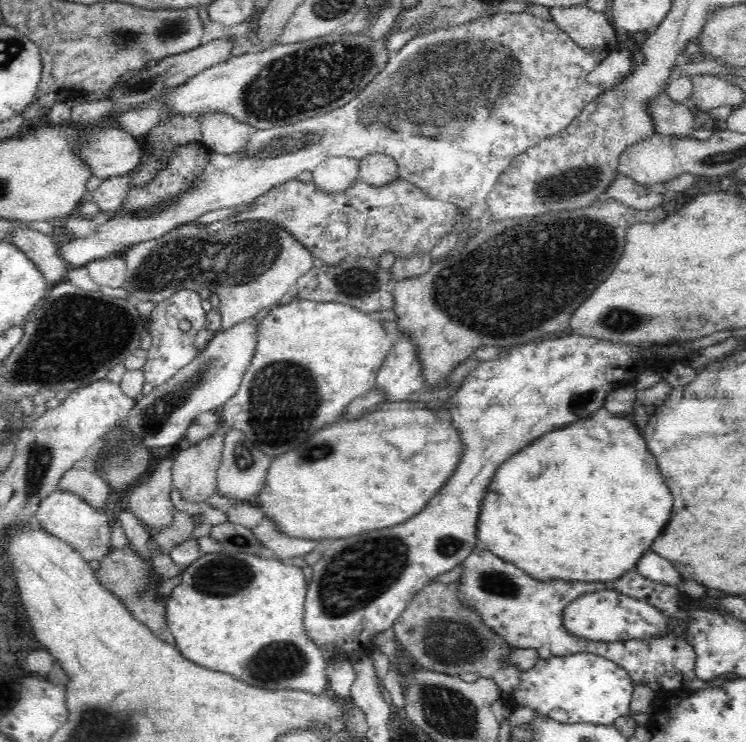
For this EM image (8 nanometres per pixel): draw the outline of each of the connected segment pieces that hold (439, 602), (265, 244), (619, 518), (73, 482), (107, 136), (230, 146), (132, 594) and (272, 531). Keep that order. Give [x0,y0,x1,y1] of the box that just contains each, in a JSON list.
[[394,580,522,692],[122,221,315,330],[476,407,674,582],[59,468,109,510],[79,126,142,179],[197,112,257,154],[95,544,175,645],[251,516,322,560]]

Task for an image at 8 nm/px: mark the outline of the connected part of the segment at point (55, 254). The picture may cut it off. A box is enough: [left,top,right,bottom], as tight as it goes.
[8,227,70,288]

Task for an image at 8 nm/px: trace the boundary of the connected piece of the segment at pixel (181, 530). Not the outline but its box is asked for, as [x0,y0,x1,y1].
[151,511,200,554]

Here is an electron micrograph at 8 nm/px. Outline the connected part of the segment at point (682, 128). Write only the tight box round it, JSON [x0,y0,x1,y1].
[648,92,696,137]

